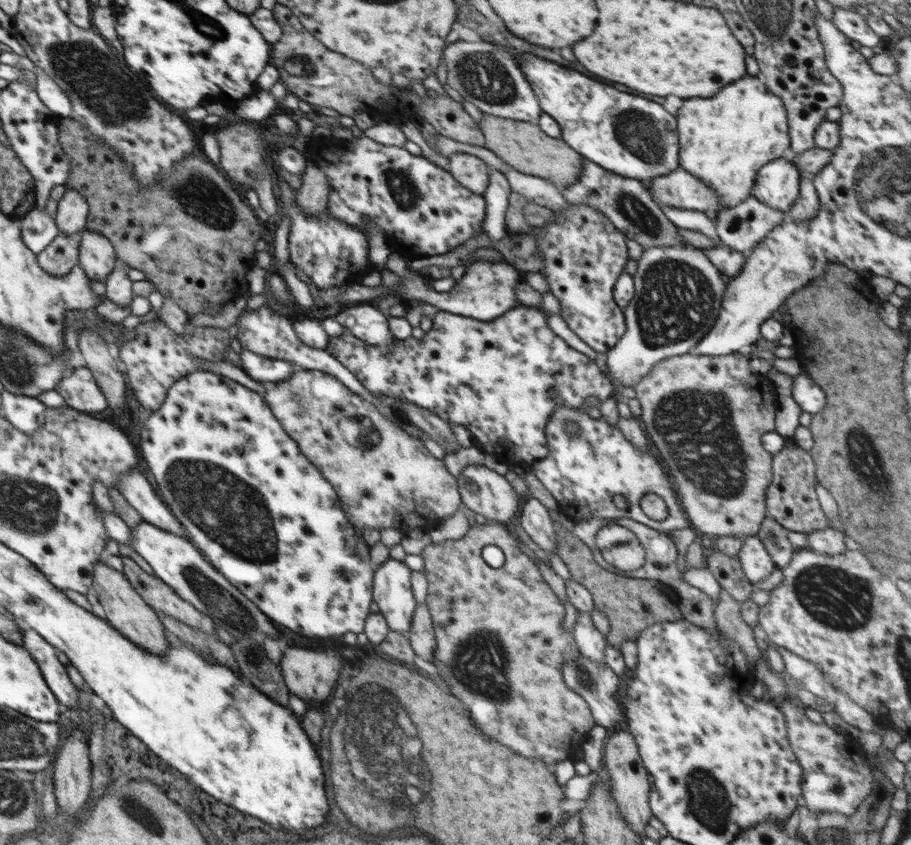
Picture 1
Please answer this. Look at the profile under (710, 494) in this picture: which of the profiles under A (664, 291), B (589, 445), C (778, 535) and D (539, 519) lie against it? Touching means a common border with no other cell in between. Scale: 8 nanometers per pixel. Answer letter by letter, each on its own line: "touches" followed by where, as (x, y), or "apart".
A: touches (659, 361)
B: touches (674, 490)
C: touches (761, 524)
D: apart

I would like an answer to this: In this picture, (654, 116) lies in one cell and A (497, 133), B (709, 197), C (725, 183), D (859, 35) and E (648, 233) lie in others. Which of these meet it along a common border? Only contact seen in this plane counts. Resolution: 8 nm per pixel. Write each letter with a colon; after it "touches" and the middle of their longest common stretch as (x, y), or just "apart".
A: touches (572, 148)
B: touches (664, 174)
C: touches (678, 140)
D: apart
E: touches (612, 171)

